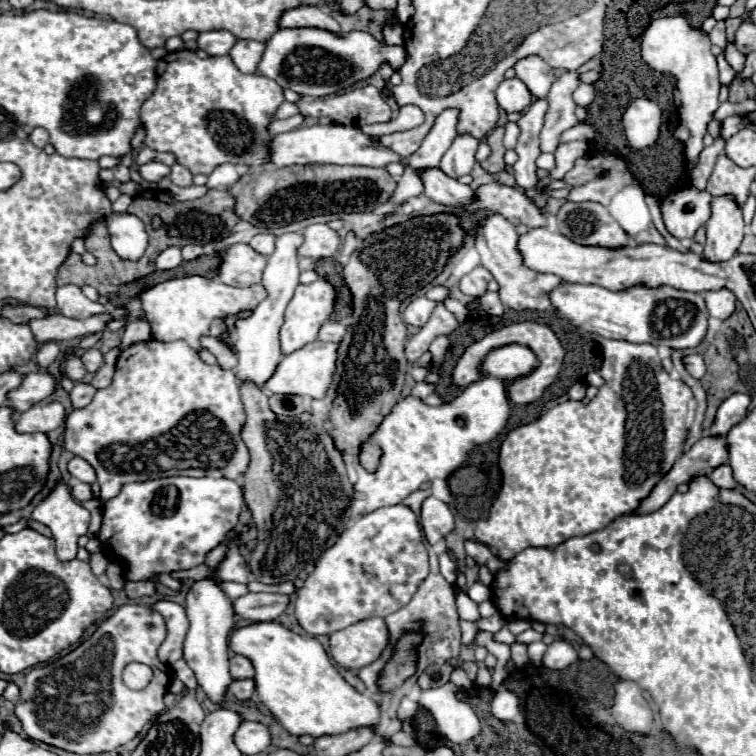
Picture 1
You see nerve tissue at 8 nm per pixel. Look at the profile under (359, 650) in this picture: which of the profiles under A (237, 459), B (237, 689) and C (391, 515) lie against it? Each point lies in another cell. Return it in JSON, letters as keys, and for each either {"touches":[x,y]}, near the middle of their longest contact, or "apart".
{"A":"apart","B":"apart","C":{"touches":[357,621]}}

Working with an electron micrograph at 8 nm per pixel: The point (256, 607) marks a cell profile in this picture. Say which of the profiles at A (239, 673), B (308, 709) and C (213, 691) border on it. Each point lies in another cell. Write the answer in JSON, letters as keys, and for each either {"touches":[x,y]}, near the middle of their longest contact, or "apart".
{"A":"apart","B":{"touches":[264,620]},"C":{"touches":[232,607]}}

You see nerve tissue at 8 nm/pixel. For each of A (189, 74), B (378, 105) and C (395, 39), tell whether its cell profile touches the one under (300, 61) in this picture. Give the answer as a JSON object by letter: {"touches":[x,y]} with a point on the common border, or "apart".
{"A":{"touches":[270,79]},"B":{"touches":[314,97]},"C":{"touches":[390,45]}}

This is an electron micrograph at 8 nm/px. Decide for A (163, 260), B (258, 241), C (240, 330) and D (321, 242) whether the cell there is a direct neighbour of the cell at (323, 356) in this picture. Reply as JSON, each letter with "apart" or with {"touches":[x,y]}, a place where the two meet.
{"A":"apart","B":"apart","C":{"touches":[273,370]},"D":"apart"}

